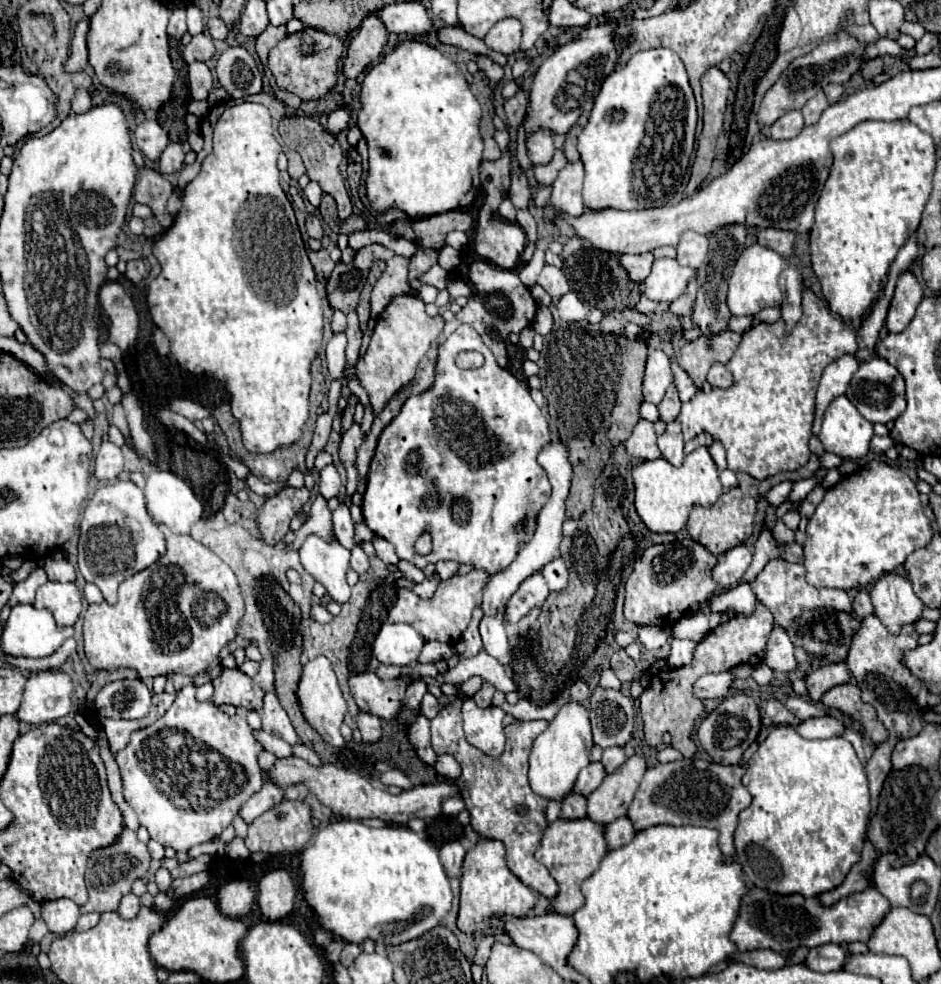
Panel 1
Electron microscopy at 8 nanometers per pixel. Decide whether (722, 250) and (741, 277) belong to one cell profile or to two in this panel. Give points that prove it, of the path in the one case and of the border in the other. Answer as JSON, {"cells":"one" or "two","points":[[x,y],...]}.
{"cells":"two","points":[[732,315],[726,302],[728,282],[732,268],[735,266],[736,258],[746,247]]}

